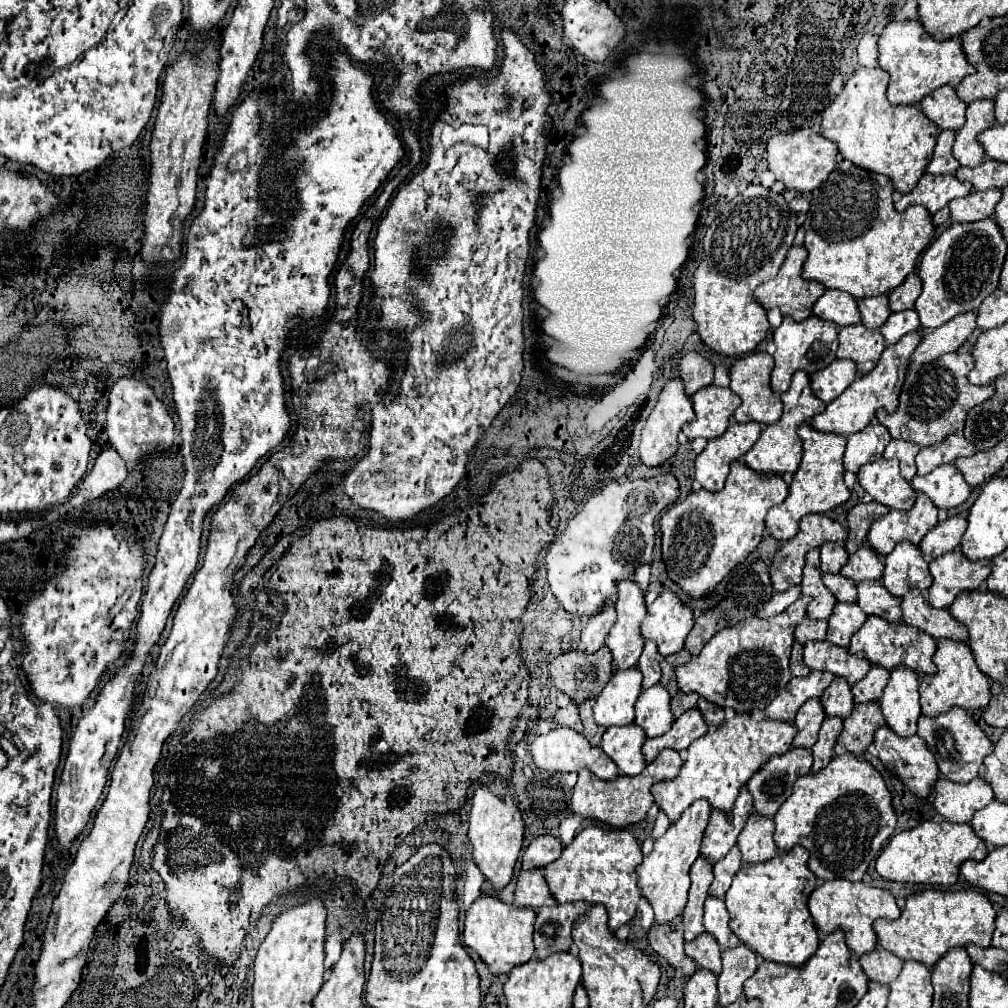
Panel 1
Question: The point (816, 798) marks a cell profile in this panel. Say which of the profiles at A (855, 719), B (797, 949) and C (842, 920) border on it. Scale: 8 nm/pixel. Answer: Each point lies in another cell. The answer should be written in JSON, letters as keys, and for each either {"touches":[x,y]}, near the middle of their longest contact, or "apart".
{"A":{"touches":[854,754]},"B":{"touches":[807,860]},"C":{"touches":[842,878]}}

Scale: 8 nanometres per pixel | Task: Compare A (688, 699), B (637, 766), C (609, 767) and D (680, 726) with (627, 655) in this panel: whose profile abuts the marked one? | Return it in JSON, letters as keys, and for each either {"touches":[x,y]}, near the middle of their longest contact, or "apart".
{"A":"apart","B":"apart","C":"apart","D":"apart"}

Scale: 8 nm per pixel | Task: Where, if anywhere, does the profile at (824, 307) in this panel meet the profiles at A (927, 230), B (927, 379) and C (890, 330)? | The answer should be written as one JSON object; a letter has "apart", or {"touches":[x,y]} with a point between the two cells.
{"A":{"touches":[844,292]},"B":"apart","C":"apart"}

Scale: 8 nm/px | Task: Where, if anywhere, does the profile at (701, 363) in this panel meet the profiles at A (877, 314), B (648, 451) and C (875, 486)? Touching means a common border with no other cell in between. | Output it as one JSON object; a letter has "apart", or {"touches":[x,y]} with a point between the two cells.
{"A":"apart","B":{"touches":[683,384]},"C":"apart"}

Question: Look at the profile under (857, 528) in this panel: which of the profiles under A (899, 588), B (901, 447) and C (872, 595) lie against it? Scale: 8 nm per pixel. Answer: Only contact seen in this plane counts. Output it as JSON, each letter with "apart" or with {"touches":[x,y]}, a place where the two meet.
{"A":"apart","B":"apart","C":"apart"}

